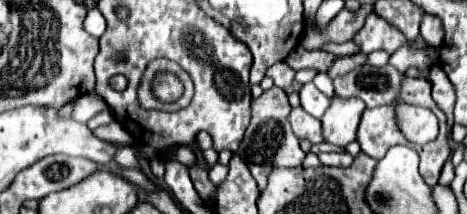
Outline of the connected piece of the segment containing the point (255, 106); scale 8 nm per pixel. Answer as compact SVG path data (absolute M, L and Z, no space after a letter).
M271 87L269 91L263 91L263 95L253 99L251 103L251 125L239 147L239 155L247 163L253 177L257 179L261 191L265 189L267 177L275 167L299 167L305 159L305 153L299 147L299 139L293 135L291 125L287 121L287 113L289 113L287 93L279 87Z

